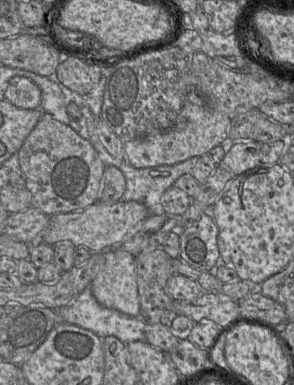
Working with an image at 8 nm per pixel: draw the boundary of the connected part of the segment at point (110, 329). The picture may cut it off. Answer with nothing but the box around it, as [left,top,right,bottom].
[58,286,145,344]

